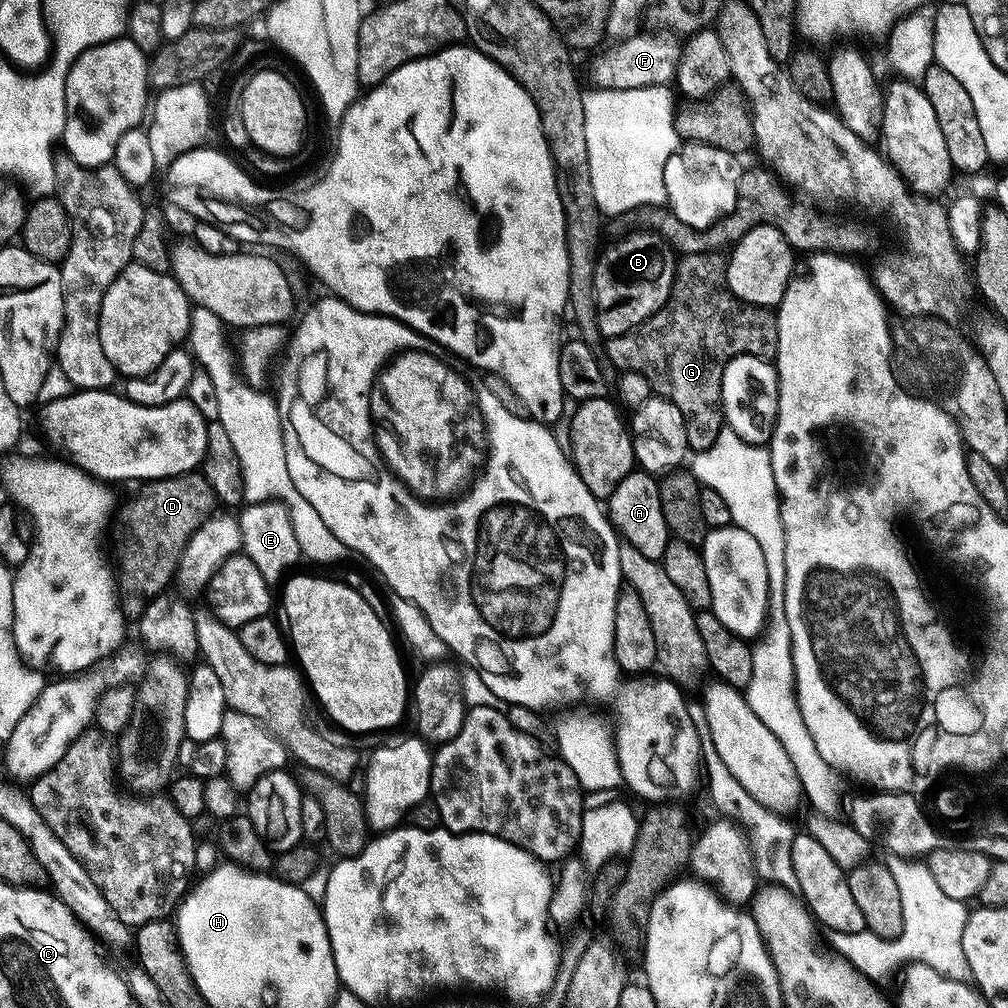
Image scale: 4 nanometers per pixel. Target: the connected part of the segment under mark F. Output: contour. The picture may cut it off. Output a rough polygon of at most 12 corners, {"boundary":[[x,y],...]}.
{"boundary":[[644,30],[613,43],[592,68],[595,87],[671,85],[682,44]]}

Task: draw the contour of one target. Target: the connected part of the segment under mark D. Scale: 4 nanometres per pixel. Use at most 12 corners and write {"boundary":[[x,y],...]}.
{"boundary":[[199,471],[124,505],[118,608],[139,618],[217,507]]}

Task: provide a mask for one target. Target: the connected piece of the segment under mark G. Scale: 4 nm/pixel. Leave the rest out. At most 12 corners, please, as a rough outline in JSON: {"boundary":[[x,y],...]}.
{"boundary":[[719,255],[679,257],[672,293],[604,348],[678,406],[693,453],[725,427],[724,368],[776,355]]}

